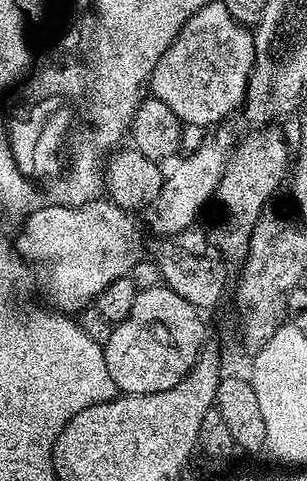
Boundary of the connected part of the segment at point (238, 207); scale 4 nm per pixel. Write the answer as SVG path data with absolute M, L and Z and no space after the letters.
M253 128L250 134L242 140L241 143L232 147L229 155L229 161L225 164L225 171L217 185L217 193L215 195L215 207L217 206L217 214L221 217L221 222L217 222L211 226L211 242L215 247L216 253L222 259L237 258L244 260L249 251L251 244L251 234L255 232L255 224L261 219L262 214L266 213L269 201L273 198L273 193L281 186L281 181L286 181L287 175L291 170L291 146L285 143L283 135L277 131L277 128Z

